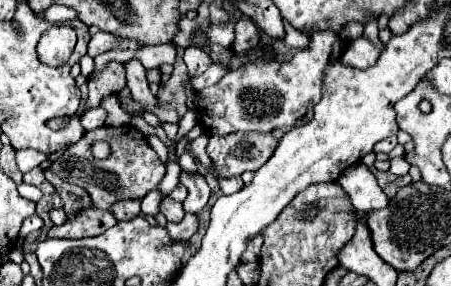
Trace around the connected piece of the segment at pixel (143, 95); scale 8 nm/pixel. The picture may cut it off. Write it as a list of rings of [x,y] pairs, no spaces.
[[[133,58],[129,62],[125,62],[125,70],[127,70],[127,88],[131,90],[131,96],[141,102],[143,106],[155,106],[157,100],[149,90],[149,82],[145,78],[145,68],[143,64]]]

